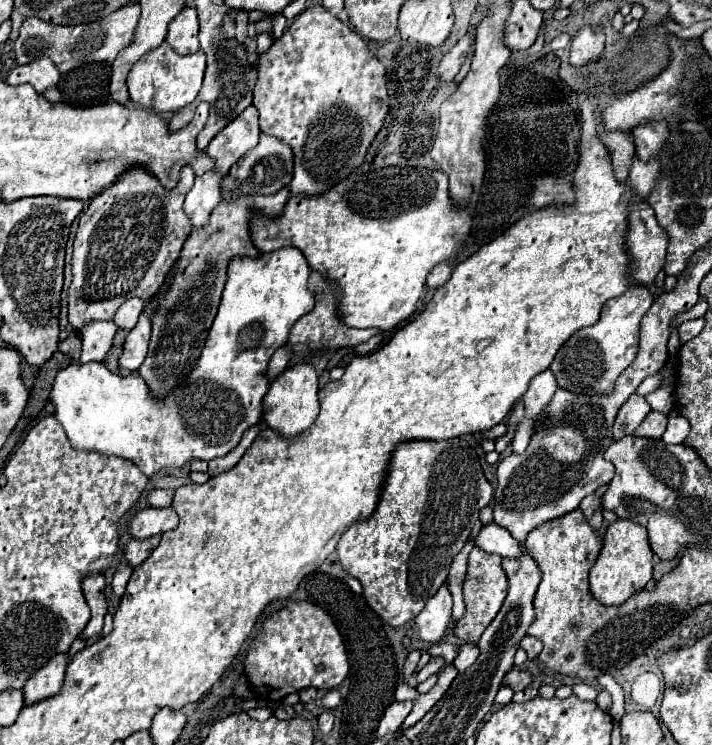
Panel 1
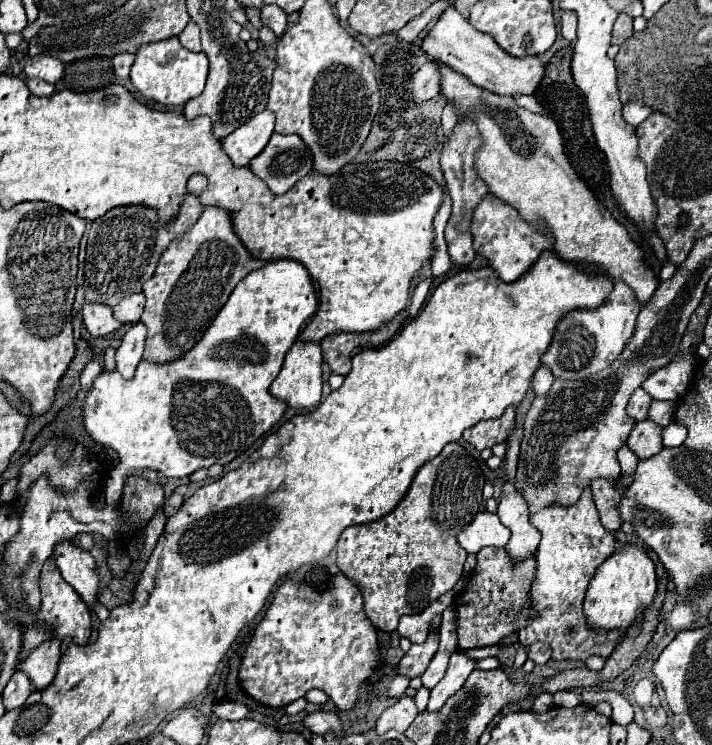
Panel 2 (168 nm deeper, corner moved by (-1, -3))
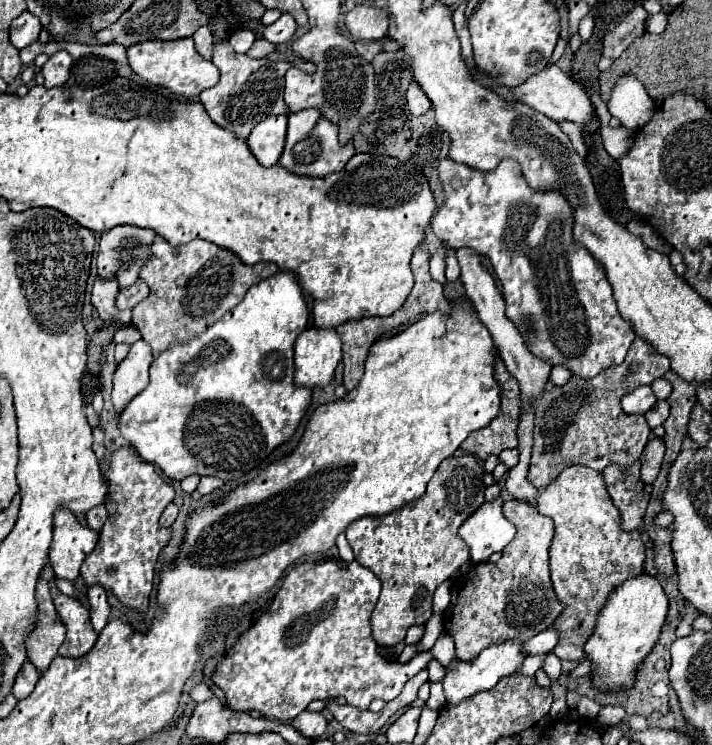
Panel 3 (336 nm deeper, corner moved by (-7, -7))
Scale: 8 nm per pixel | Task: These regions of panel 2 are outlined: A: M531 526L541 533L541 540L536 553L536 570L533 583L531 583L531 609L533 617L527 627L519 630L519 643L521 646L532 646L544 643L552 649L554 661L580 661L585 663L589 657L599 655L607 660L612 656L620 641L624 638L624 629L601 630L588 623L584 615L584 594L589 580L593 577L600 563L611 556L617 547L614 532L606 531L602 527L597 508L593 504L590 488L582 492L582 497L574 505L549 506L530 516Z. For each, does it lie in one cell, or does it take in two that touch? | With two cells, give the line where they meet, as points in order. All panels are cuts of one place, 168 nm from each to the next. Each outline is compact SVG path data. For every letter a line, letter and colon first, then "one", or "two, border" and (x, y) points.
A: one

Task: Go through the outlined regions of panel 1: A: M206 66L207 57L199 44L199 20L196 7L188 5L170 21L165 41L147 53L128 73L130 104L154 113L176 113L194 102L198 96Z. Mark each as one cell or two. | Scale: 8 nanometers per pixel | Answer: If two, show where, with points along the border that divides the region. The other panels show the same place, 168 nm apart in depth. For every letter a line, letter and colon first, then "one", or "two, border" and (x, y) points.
A: two, border (165, 41), (181, 54), (201, 49)

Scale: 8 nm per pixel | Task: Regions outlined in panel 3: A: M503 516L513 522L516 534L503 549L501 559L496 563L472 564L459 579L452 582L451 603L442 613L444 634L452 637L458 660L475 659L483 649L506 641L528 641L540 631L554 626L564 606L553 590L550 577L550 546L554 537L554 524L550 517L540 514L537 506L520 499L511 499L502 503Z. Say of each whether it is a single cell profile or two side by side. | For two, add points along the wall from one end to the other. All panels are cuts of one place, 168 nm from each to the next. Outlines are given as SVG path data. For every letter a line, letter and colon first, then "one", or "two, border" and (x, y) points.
A: one

